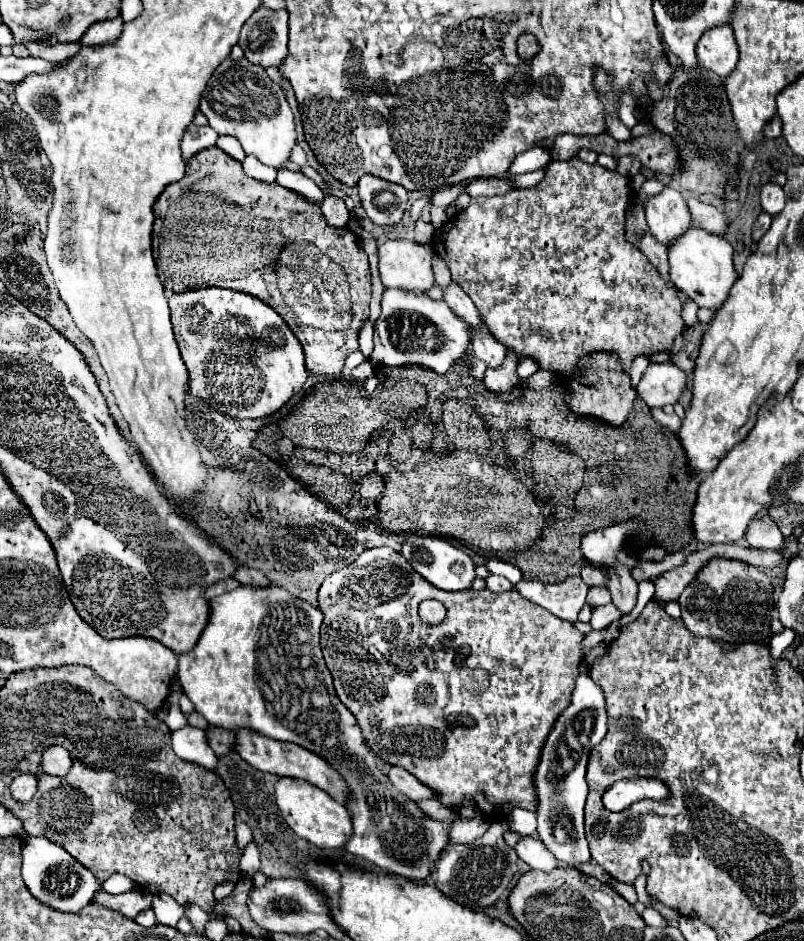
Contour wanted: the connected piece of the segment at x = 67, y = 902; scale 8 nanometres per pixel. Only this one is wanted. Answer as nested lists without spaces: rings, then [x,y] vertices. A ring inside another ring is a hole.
[[[26,835],[24,847],[22,847],[22,857],[24,857],[22,877],[24,877],[26,887],[38,901],[42,901],[58,911],[76,913],[92,901],[92,897],[98,889],[102,889],[102,883],[94,877],[94,873],[90,873],[90,869],[86,869],[66,849],[58,847],[56,843],[52,843],[46,837]]]

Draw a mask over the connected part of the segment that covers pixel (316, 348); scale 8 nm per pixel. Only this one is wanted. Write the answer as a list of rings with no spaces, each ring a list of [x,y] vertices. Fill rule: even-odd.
[[[218,147],[196,153],[186,165],[186,175],[162,191],[154,211],[158,213],[154,213],[152,255],[160,281],[168,291],[184,293],[202,287],[222,287],[248,293],[278,309],[278,315],[302,343],[308,377],[311,374],[324,375],[329,380],[341,377],[346,357],[358,349],[358,329],[369,319],[372,287],[368,257],[346,227],[328,227],[318,205],[304,201],[278,183],[250,179],[242,171],[242,163]],[[290,241],[314,241],[330,261],[338,261],[346,269],[346,277],[350,277],[350,301],[354,303],[354,329],[306,329],[282,305],[282,289],[274,287],[274,265],[278,245],[290,245]]]

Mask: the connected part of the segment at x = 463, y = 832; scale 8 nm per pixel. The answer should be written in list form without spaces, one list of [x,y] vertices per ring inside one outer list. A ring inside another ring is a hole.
[[[482,817],[457,818],[451,826],[450,843],[470,843],[474,839],[480,839],[486,829],[488,829],[488,821]]]

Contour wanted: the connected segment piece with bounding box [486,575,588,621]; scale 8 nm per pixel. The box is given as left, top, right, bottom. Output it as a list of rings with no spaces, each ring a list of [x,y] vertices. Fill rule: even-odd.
[[[490,575],[486,579],[486,587],[502,593],[502,591],[516,591],[524,599],[548,609],[556,617],[564,621],[576,621],[578,611],[586,603],[586,593],[588,585],[582,581],[582,577],[568,577],[562,583],[556,585],[542,585],[538,581],[520,581],[520,583],[510,583],[504,577]]]

